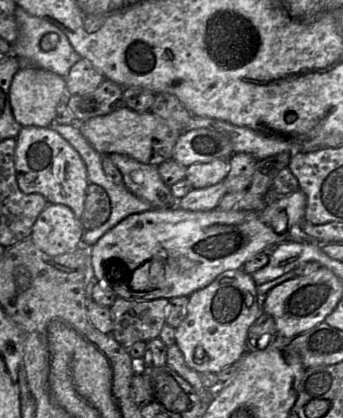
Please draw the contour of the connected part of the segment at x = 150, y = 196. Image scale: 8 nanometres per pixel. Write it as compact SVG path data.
M110 154L112 162L120 171L124 185L134 195L150 202L153 208L171 209L176 200L158 171L158 166L143 164L127 155Z

